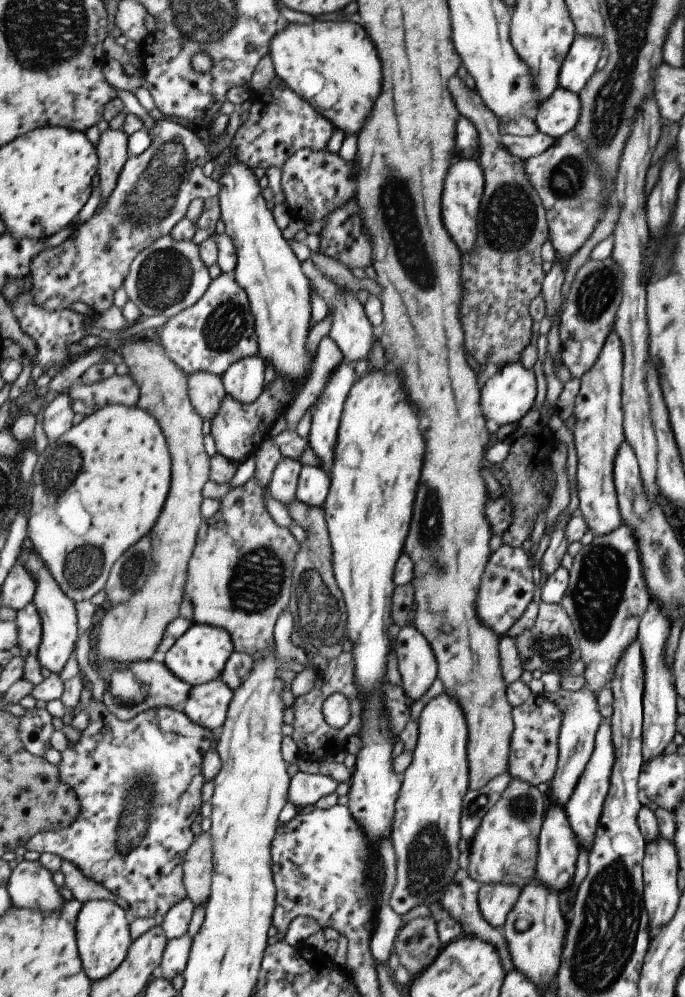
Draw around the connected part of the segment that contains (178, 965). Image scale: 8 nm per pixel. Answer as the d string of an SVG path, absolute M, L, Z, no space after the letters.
M187 932L177 938L167 940L156 973L168 981L175 974L181 973L185 968L191 943L192 937Z

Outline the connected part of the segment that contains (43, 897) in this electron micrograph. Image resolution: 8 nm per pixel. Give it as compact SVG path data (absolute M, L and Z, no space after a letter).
M21 861L10 871L5 890L10 903L18 909L56 912L65 902L65 895L52 881L52 873L37 861Z

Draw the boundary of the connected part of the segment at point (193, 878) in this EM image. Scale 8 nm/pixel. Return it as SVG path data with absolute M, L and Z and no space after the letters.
M210 834L195 835L185 851L182 862L182 881L186 897L195 905L205 904L212 877L212 846Z

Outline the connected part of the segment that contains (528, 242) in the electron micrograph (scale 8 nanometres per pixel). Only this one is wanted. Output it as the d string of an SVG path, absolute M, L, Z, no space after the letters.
M457 76L447 80L447 90L453 98L457 112L470 120L478 132L479 154L476 161L482 168L484 187L476 214L474 248L461 254L463 300L459 300L459 322L463 314L461 328L467 354L473 356L481 368L491 372L499 370L504 364L519 361L519 353L529 344L532 320L528 313L528 304L540 294L544 274L541 271L539 249L548 239L548 226L541 199L527 180L524 161L511 156L500 144L502 131L495 115L481 102L473 89L465 88L465 84Z

